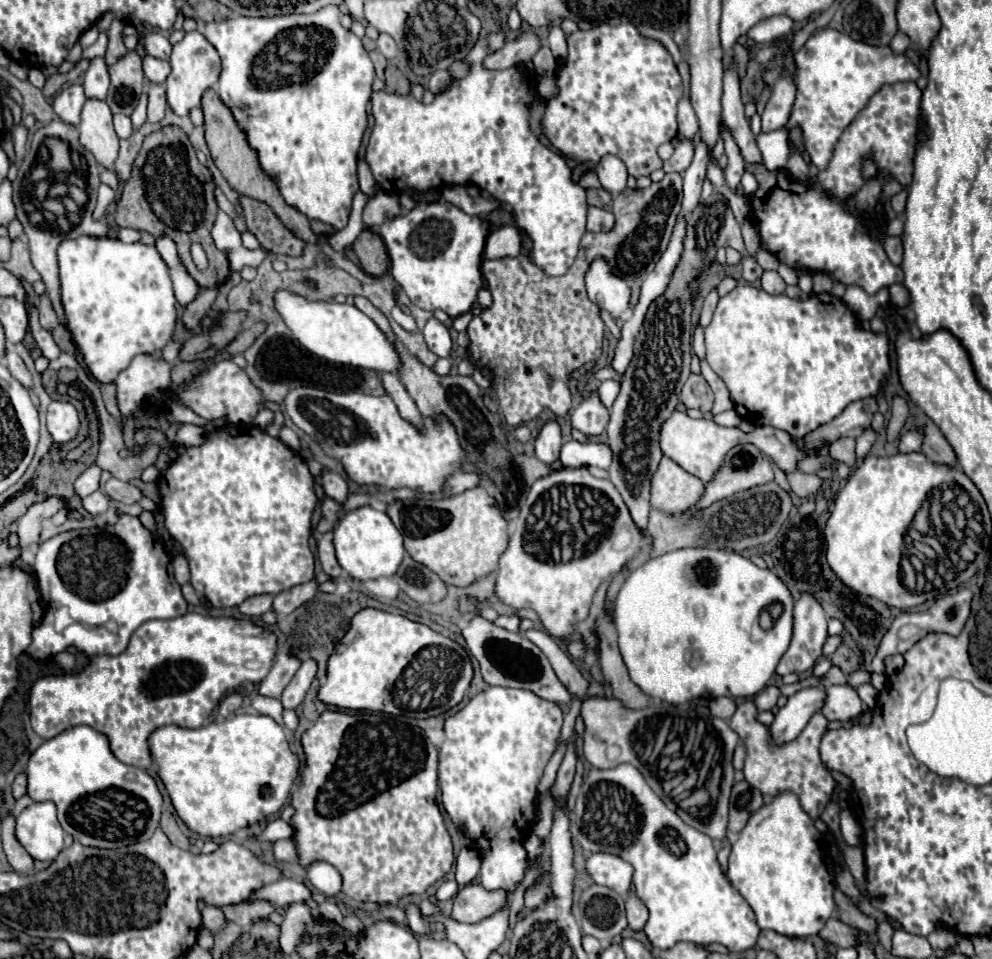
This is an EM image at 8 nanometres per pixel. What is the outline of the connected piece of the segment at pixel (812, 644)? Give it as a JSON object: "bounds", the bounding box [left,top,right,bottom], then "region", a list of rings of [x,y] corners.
{"bounds":[776,593,826,677],"region":[[[804,593],[794,605],[794,637],[778,663],[776,673],[780,677],[788,673],[804,673],[816,665],[826,643],[826,613],[820,603]]]}

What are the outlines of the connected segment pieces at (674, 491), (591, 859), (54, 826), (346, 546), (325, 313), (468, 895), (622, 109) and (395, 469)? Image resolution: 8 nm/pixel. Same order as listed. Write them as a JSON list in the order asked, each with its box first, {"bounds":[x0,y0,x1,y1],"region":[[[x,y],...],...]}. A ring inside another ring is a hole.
[{"bounds":[650,457,704,513],"region":[[[662,457],[650,481],[650,503],[666,513],[682,513],[698,503],[704,493],[704,483],[684,471],[678,463]]]},{"bounds":[584,853,632,893],"region":[[[590,853],[584,863],[586,875],[592,877],[596,885],[614,889],[616,893],[628,893],[632,885],[632,865],[610,853]]]},{"bounds":[16,801,64,861],"region":[[[44,801],[26,807],[18,815],[16,837],[34,859],[54,861],[64,849],[64,829],[56,819],[56,805]]]},{"bounds":[334,505,406,581],"region":[[[370,505],[352,509],[340,519],[338,529],[334,529],[334,547],[342,569],[358,581],[394,575],[406,553],[402,545],[402,535],[390,521],[390,517],[382,511],[372,509]]]},{"bounds":[274,289,400,373],"region":[[[280,289],[274,293],[274,307],[284,319],[294,337],[314,355],[342,365],[374,371],[396,373],[400,367],[398,353],[388,343],[386,335],[374,325],[368,315],[358,311],[354,305],[334,301],[308,301],[306,297]]]},{"bounds":[452,885,508,923],"region":[[[466,885],[454,897],[452,919],[460,923],[480,923],[482,919],[504,909],[508,903],[508,891],[486,891],[482,885]]]},{"bounds":[542,23,684,177],"region":[[[634,23],[622,25],[596,25],[592,29],[578,29],[566,35],[568,55],[558,67],[556,85],[558,93],[546,101],[542,117],[542,133],[564,155],[578,163],[598,163],[606,153],[624,161],[628,175],[642,177],[662,167],[658,147],[676,137],[676,105],[684,97],[680,73],[668,49],[656,41],[642,37]]]},{"bounds":[286,387,468,495],"region":[[[296,387],[286,397],[286,411],[294,425],[314,439],[326,455],[338,459],[348,477],[360,485],[408,487],[416,493],[436,495],[446,489],[446,479],[460,473],[468,459],[450,419],[444,415],[422,417],[422,427],[418,429],[400,417],[388,395],[374,397]]]}]

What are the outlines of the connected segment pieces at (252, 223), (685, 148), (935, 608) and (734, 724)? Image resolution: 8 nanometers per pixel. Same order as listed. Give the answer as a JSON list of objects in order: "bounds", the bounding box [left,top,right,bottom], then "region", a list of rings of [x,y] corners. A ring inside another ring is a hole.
[{"bounds":[240,197,304,255],"region":[[[240,197],[240,205],[244,209],[248,229],[256,235],[256,239],[260,239],[266,251],[282,253],[282,255],[302,253],[304,241],[294,237],[266,203],[254,201],[250,197]]]},{"bounds":[664,132,701,173],"region":[[[700,132],[696,133],[692,142],[680,143],[674,151],[674,155],[664,161],[664,171],[666,173],[684,173],[686,167],[690,165],[692,161],[692,155],[694,155],[695,144],[698,144],[701,141]]]},{"bounds":[871,589,972,675],"region":[[[960,589],[956,591],[954,595],[946,595],[946,597],[940,597],[928,611],[922,611],[922,613],[902,613],[898,615],[890,629],[886,631],[884,639],[880,641],[878,645],[878,651],[876,651],[876,657],[872,659],[871,668],[874,673],[882,673],[884,675],[884,659],[888,655],[896,655],[896,653],[906,653],[914,643],[918,643],[926,633],[932,633],[932,631],[940,631],[940,633],[948,633],[948,635],[958,635],[970,615],[970,601],[972,601],[972,591],[970,589]]]},{"bounds":[730,699,836,821],"region":[[[748,699],[742,705],[738,705],[734,717],[730,719],[730,727],[740,735],[740,741],[746,747],[746,759],[744,759],[744,769],[742,769],[746,781],[752,787],[760,789],[764,795],[772,795],[772,797],[784,791],[792,791],[800,799],[800,805],[808,813],[808,817],[816,821],[822,815],[830,797],[834,795],[834,787],[836,787],[834,777],[822,765],[820,753],[818,753],[820,739],[828,731],[828,719],[824,719],[822,713],[816,713],[796,739],[784,745],[776,745],[770,741],[756,739],[756,717],[754,715],[756,715],[756,705],[754,701]]]}]

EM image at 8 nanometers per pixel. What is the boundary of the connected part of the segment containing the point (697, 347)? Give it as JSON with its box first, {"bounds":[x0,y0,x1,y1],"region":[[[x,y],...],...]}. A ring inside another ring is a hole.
{"bounds":[692,325,704,359],"region":[[[696,325],[696,329],[694,329],[692,349],[694,349],[694,353],[696,353],[700,359],[704,359],[704,329],[702,329],[700,325]]]}

